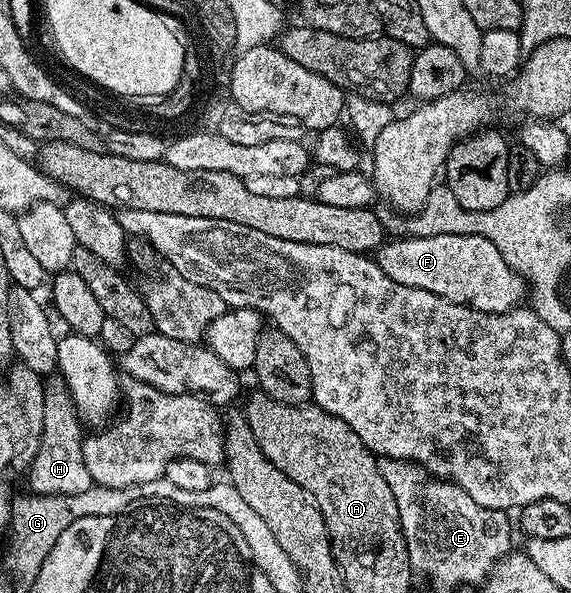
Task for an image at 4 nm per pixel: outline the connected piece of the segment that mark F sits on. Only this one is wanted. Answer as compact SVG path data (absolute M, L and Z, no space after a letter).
M415 234L403 240L390 238L378 249L376 259L392 282L428 290L428 294L436 294L454 305L467 305L481 312L508 312L519 307L528 294L523 277L508 266L498 247L480 235Z

